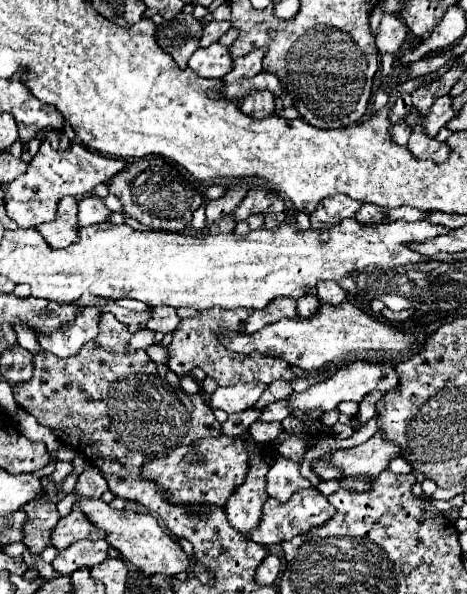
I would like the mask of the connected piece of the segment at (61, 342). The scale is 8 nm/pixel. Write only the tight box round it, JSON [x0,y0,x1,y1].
[37,306,101,358]

